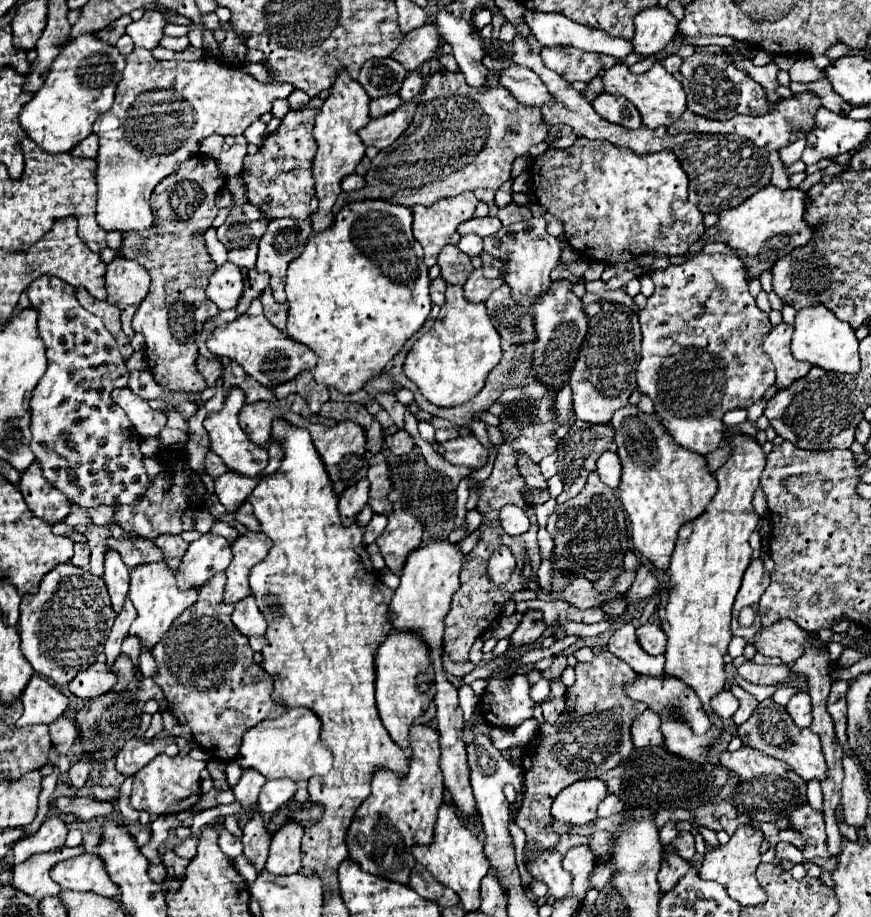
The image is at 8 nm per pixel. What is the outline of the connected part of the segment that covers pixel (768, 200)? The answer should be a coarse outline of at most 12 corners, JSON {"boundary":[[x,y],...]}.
{"boundary":[[767,185],[719,213],[687,257],[721,241],[747,281],[807,245],[807,195]]}

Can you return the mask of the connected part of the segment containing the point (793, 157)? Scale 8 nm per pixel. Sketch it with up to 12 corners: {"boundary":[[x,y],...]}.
{"boundary":[[799,133],[795,143],[779,149],[783,167],[793,165],[805,149],[805,137]]}

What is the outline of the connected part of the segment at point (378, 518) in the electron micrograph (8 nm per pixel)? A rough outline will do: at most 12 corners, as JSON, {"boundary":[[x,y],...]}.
{"boundary":[[373,515],[363,529],[363,543],[373,543],[387,525],[385,515]]}

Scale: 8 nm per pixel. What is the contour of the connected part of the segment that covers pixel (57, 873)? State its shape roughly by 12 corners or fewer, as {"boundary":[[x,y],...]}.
{"boundary":[[91,853],[57,863],[61,889],[115,897],[103,859]]}

